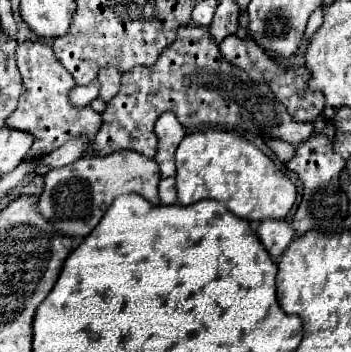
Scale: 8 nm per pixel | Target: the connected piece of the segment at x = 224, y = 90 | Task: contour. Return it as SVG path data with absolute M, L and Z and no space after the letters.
M195 24L177 30L175 42L163 50L155 66L135 66L135 70L121 76L121 88L103 112L103 126L95 136L93 154L107 156L119 150L133 150L145 158L153 158L157 152L157 140L153 132L141 132L141 118L153 122L167 110L177 114L179 122L189 130L195 126L239 128L243 132L255 132L257 136L275 136L289 144L305 142L313 134L311 122L295 122L267 84L253 82L245 70L231 66L219 54L209 30Z

